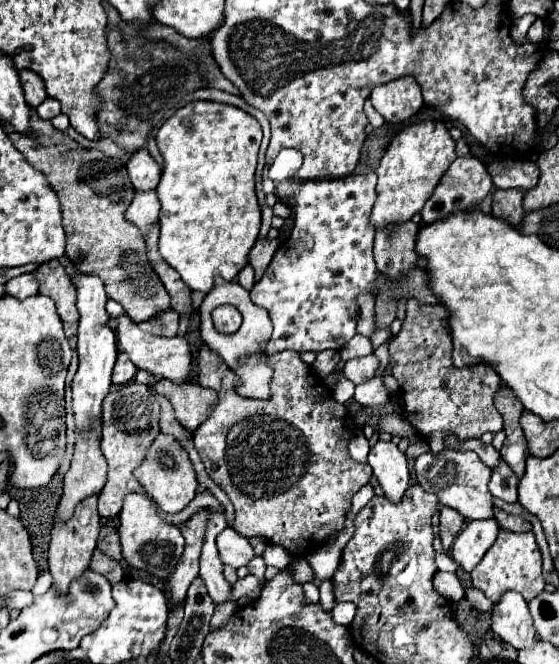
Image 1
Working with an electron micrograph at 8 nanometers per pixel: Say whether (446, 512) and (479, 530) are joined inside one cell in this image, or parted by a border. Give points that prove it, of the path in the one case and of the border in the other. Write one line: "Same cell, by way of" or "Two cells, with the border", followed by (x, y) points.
Two cells, with the border (449, 552), (451, 550), (451, 547), (453, 546), (453, 543), (455, 542), (455, 539), (461, 534), (461, 531), (466, 527), (467, 522)

